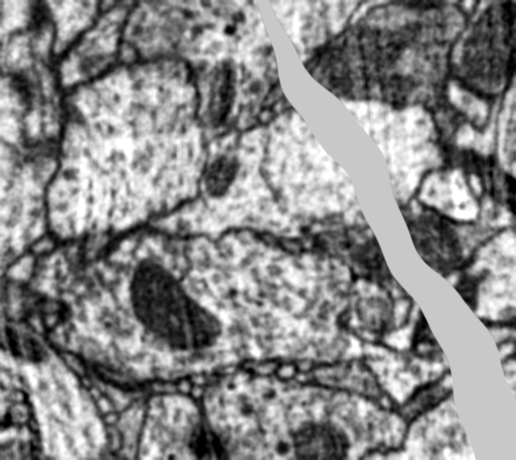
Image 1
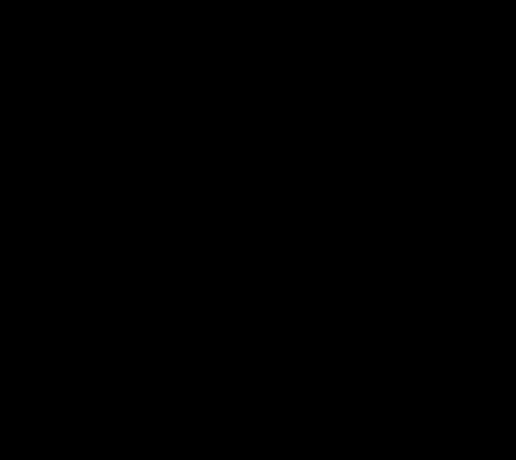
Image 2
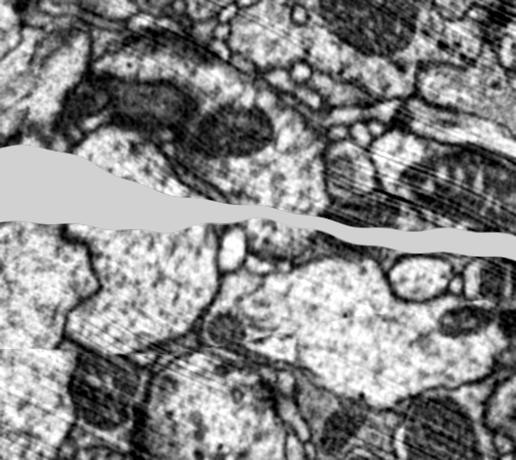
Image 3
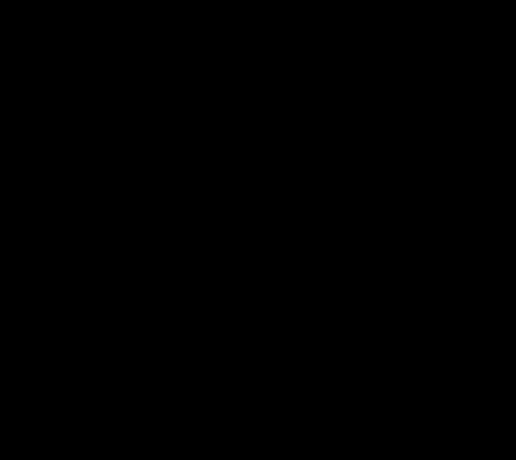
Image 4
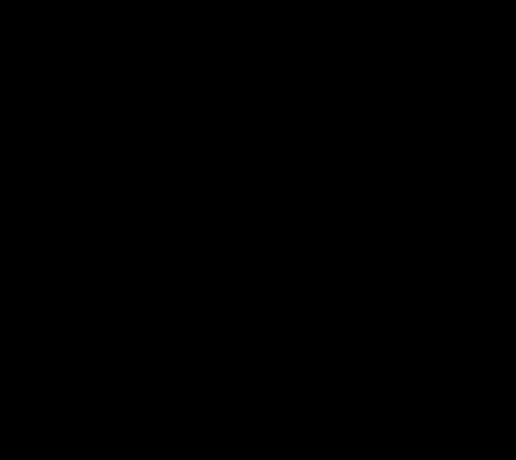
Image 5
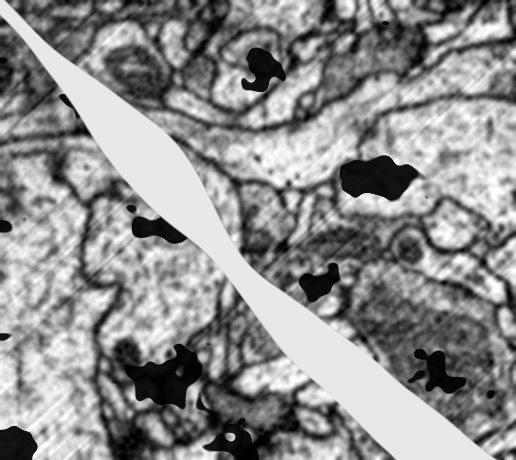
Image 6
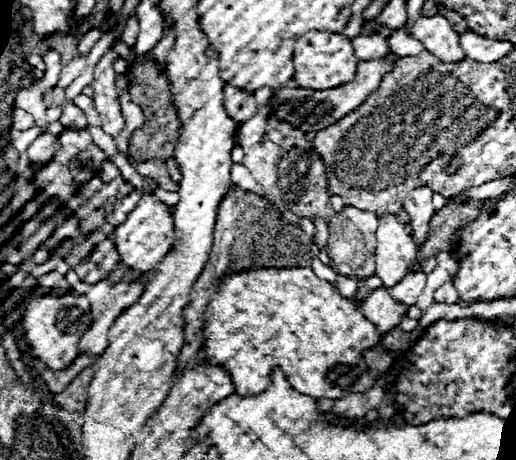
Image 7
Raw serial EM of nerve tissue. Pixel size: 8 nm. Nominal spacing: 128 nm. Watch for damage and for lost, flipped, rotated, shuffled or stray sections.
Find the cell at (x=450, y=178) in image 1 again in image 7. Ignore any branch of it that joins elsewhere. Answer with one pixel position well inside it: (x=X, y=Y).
(x=323, y=61)

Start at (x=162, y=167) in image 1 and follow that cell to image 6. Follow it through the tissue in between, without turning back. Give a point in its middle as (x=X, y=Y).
(x=164, y=250)

